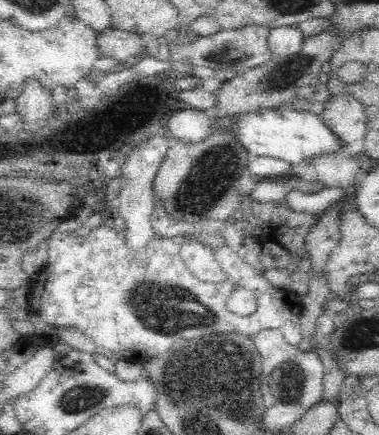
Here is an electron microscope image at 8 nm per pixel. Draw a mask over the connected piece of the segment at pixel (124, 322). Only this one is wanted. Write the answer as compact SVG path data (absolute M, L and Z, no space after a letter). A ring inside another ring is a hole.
M109 221L91 229L84 237L67 235L67 232L52 233L48 238L48 261L41 272L45 274L41 304L33 314L52 327L69 326L79 329L100 352L109 350L117 354L119 359L131 361L142 362L158 357L161 353L173 349L177 341L233 331L253 337L265 329L277 329L281 331L288 345L298 349L301 347L302 297L297 296L291 288L273 287L259 271L239 257L235 248L228 245L214 249L217 261L227 276L226 281L215 283L197 279L180 256L181 246L191 241L195 241L192 236L154 237L140 254L135 254L125 242L123 229L120 232L113 230ZM238 289L247 291L253 297L255 311L252 315L234 315L228 311L226 302L231 293Z

